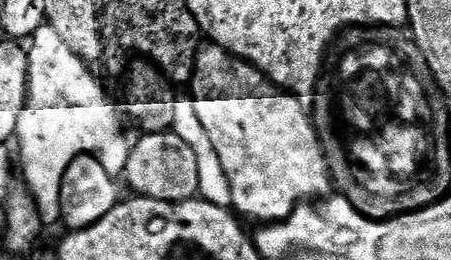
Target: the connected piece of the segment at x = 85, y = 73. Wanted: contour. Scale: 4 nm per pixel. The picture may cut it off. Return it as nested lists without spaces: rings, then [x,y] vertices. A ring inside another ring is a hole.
[[[49,23],[43,24],[41,26],[41,30],[37,30],[37,34],[33,34],[31,36],[30,41],[29,41],[29,51],[27,53],[27,57],[29,58],[29,66],[31,67],[31,74],[29,77],[29,91],[27,93],[27,104],[23,108],[23,119],[21,121],[21,137],[23,136],[23,176],[25,179],[27,179],[27,184],[25,184],[25,188],[26,188],[26,191],[30,192],[32,198],[35,199],[35,205],[37,206],[37,210],[41,214],[41,218],[43,219],[44,225],[51,226],[51,224],[55,224],[55,223],[58,225],[60,223],[60,221],[62,221],[62,219],[63,219],[63,211],[61,210],[61,182],[65,178],[65,170],[69,170],[69,166],[71,165],[71,163],[73,163],[72,156],[75,156],[75,153],[77,153],[77,152],[88,152],[89,151],[89,152],[98,153],[99,156],[102,156],[102,159],[100,161],[101,166],[105,166],[105,170],[107,171],[107,173],[109,173],[109,175],[119,178],[119,177],[122,177],[124,175],[124,173],[126,173],[127,163],[129,162],[129,154],[131,153],[133,144],[130,139],[127,141],[127,136],[125,133],[123,133],[124,117],[121,115],[121,112],[120,112],[121,117],[119,117],[119,112],[117,109],[115,109],[114,102],[111,101],[109,97],[107,97],[106,90],[103,89],[101,85],[99,85],[98,78],[95,77],[93,73],[91,73],[94,71],[92,71],[92,69],[89,67],[86,60],[83,60],[79,55],[77,55],[77,53],[75,51],[72,50],[71,47],[68,46],[68,44],[65,42],[65,38],[61,38],[61,34],[57,34],[57,30],[53,30],[53,26],[51,24],[49,24]]]

